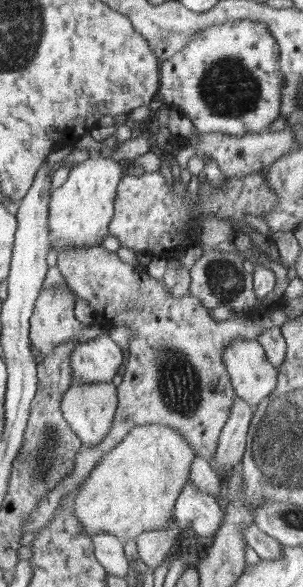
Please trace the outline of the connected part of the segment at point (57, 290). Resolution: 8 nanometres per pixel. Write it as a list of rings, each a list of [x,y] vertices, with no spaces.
[[[67,284],[66,286],[54,285],[51,288],[45,287],[38,297],[35,311],[31,316],[31,341],[32,345],[38,349],[43,357],[48,356],[57,345],[65,343],[71,337],[77,338],[78,342],[88,341],[97,336],[105,335],[109,331],[106,322],[97,322],[96,324],[83,325],[75,317],[75,301],[78,295]]]

